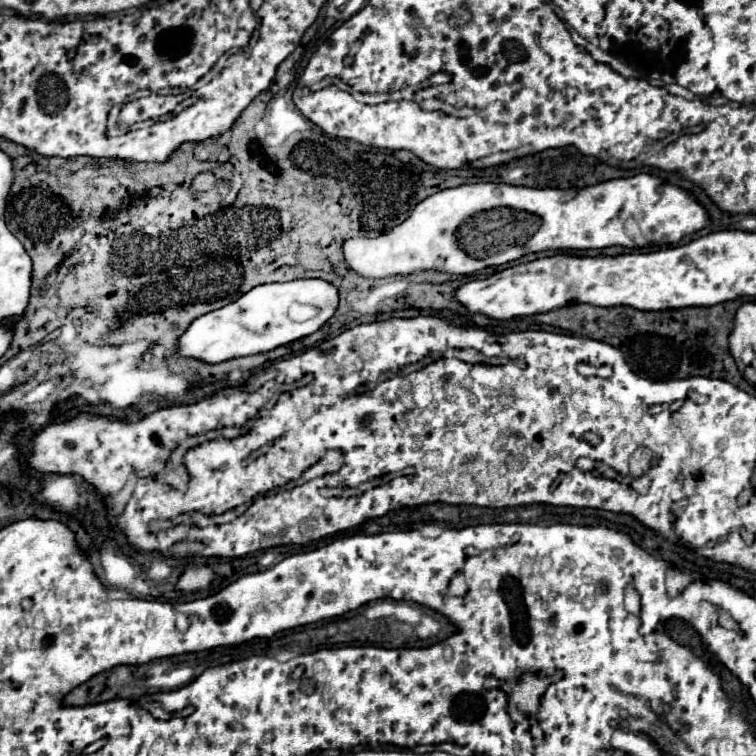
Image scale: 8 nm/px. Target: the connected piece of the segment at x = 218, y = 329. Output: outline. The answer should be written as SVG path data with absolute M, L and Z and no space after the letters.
M308 278L278 284L262 284L240 296L236 302L196 318L178 336L176 352L180 356L200 360L206 364L218 364L232 358L270 352L278 346L314 334L334 314L336 306L338 290L326 280Z

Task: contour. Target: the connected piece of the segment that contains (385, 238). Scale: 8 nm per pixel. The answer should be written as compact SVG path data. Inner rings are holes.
M652 174L618 178L588 188L526 188L508 184L464 184L440 190L422 200L412 214L390 232L376 238L348 238L342 244L346 266L366 278L406 276L420 270L438 270L446 274L474 274L488 266L500 266L522 258L528 252L546 250L598 250L608 246L640 249L647 245L674 245L684 236L698 232L708 224L706 210L678 186L666 184Z

